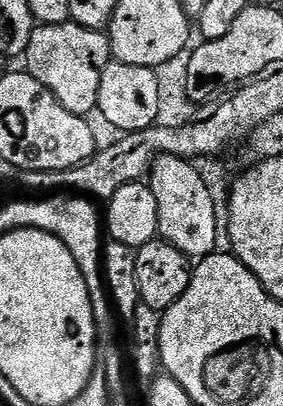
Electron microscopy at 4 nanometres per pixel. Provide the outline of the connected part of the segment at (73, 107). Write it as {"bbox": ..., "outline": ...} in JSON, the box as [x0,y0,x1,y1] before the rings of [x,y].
{"bbox":[22,21,112,117],"outline":[[[71,21],[62,25],[36,25],[22,59],[28,62],[27,74],[33,75],[46,89],[50,89],[62,109],[88,117],[91,111],[93,114],[97,110],[98,85],[112,59],[112,44],[104,31],[86,29]]]}

